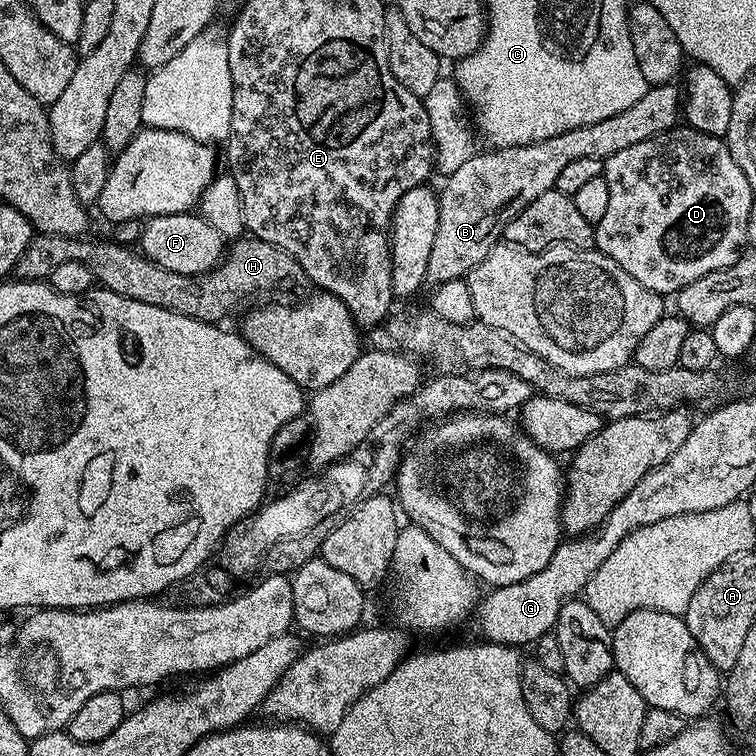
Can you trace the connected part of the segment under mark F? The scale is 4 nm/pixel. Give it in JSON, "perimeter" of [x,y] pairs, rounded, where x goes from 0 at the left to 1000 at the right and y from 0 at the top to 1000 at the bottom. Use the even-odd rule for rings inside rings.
{"perimeter":[[[231,280],[230,283],[192,290],[183,319],[183,328],[198,347],[204,347],[220,357],[230,357],[230,362],[261,365],[269,360],[276,360],[279,354],[284,354],[296,343],[299,337],[299,313],[283,299],[278,299],[278,294],[263,283]]]}

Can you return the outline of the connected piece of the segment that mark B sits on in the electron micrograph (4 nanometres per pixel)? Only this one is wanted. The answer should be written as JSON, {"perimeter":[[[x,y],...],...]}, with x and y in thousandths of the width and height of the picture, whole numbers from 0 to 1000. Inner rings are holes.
{"perimeter":[[[893,110],[886,111],[864,111],[858,115],[854,124],[849,124],[849,130],[844,130],[844,135],[839,135],[839,140],[833,140],[833,146],[823,146],[823,151],[812,151],[812,156],[802,156],[790,164],[776,164],[775,167],[765,167],[759,172],[749,172],[743,177],[733,177],[733,183],[722,183],[713,185],[705,190],[687,190],[679,196],[657,196],[655,198],[644,198],[646,201],[631,200],[620,212],[611,214],[611,220],[606,220],[606,225],[601,225],[601,230],[595,230],[586,239],[587,250],[581,250],[582,276],[579,278],[579,310],[574,310],[574,327],[569,331],[569,347],[563,352],[563,362],[566,364],[565,374],[575,378],[585,373],[595,373],[618,366],[620,360],[627,357],[627,352],[632,352],[632,347],[638,347],[638,341],[643,341],[643,336],[648,336],[648,331],[655,323],[663,321],[667,311],[667,302],[679,291],[690,278],[696,278],[696,272],[701,272],[701,267],[706,267],[706,262],[713,262],[716,257],[731,253],[735,246],[738,230],[743,230],[745,222],[754,214],[761,214],[763,209],[791,209],[802,213],[812,204],[817,204],[817,198],[828,198],[828,193],[839,193],[843,188],[854,188],[854,183],[865,183],[870,177],[884,175],[886,171],[896,168],[902,159],[902,122]]]}

